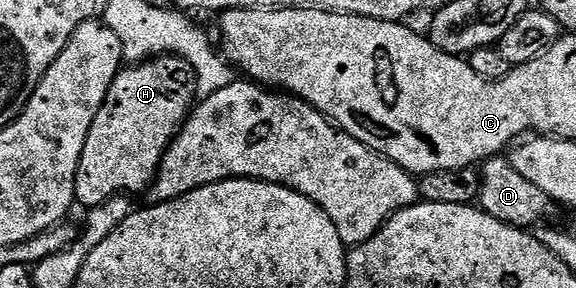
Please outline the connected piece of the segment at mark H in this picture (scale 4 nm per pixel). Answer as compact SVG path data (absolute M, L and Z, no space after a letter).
M164 55L119 70L109 95L89 127L85 151L75 176L75 200L81 206L104 205L111 197L150 189L171 140L183 128L197 101L193 67L185 59Z

